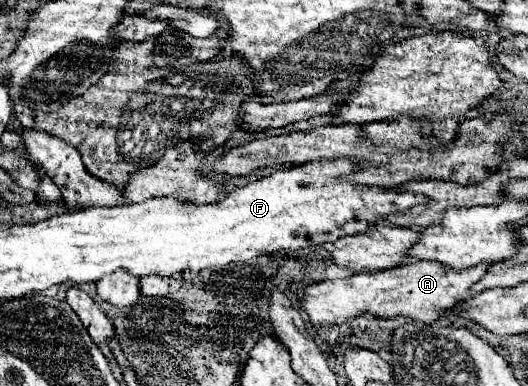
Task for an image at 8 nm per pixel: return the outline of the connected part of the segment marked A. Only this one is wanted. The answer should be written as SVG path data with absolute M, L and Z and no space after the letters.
M419 260L413 264L405 262L397 268L389 268L381 272L363 272L345 280L315 282L305 288L301 306L303 310L307 310L315 326L333 324L333 322L339 324L361 312L371 312L379 318L409 316L425 324L431 324L445 314L445 308L455 308L461 300L471 298L469 296L471 286L485 276L485 270L489 270L489 266L493 264L481 262L473 268L453 272L453 268L445 268L443 264L437 264L437 260Z

